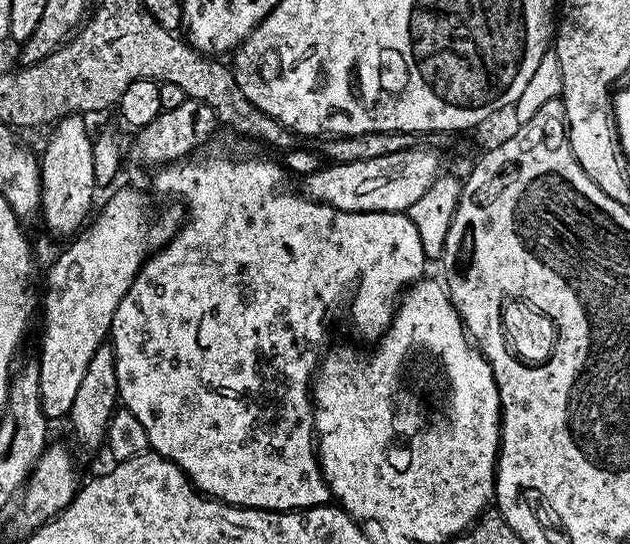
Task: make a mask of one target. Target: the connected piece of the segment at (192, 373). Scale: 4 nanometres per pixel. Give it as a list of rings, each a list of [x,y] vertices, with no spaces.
[[[210,154],[207,158],[197,158],[167,165],[155,173],[158,174],[154,178],[155,192],[167,194],[170,200],[177,200],[179,203],[186,202],[184,210],[188,217],[178,227],[177,234],[161,250],[146,259],[146,263],[134,277],[134,283],[116,308],[108,342],[114,347],[121,405],[130,410],[132,416],[140,420],[140,424],[144,424],[144,432],[148,432],[150,450],[177,464],[187,474],[191,484],[208,498],[227,502],[229,506],[247,506],[257,510],[299,511],[327,505],[332,495],[322,475],[322,467],[316,453],[312,401],[312,379],[328,346],[326,317],[329,316],[330,309],[340,305],[342,297],[358,282],[358,291],[355,292],[354,303],[350,306],[350,318],[354,321],[360,337],[371,340],[381,338],[394,318],[400,295],[425,275],[422,273],[426,270],[428,259],[424,252],[424,244],[420,244],[420,232],[416,232],[416,224],[412,224],[409,213],[406,212],[348,212],[337,210],[327,202],[313,202],[301,192],[293,194],[286,188],[287,171],[270,158],[238,159],[228,158],[224,154]]]

